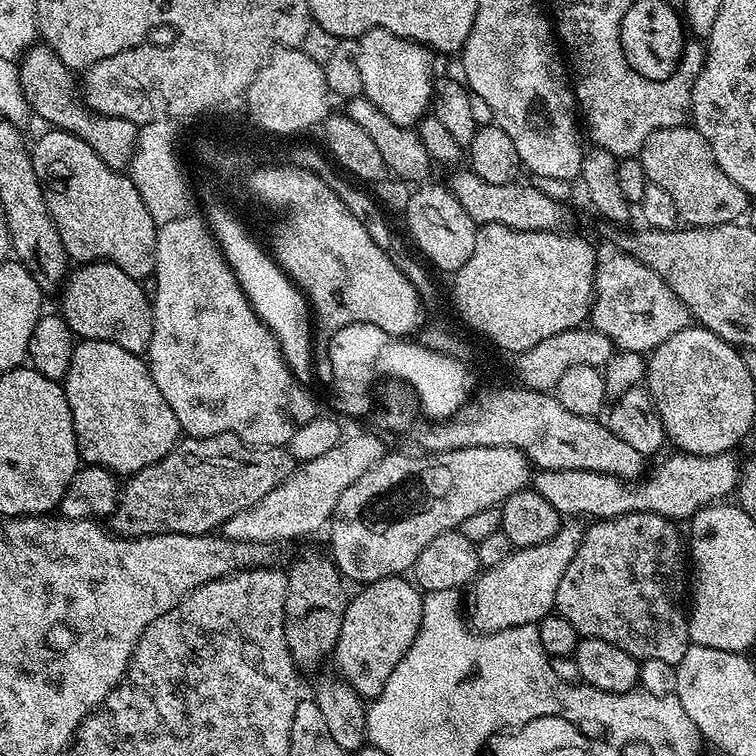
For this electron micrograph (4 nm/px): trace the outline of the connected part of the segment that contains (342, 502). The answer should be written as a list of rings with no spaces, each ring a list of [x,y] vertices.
[[[517,448],[454,449],[449,452],[403,455],[392,456],[392,454],[386,454],[374,467],[366,470],[366,474],[362,474],[362,478],[358,478],[358,482],[346,486],[342,498],[338,498],[338,506],[334,510],[330,521],[330,529],[332,528],[332,548],[330,547],[330,555],[336,561],[336,569],[344,577],[345,581],[352,582],[352,580],[357,580],[357,585],[363,586],[372,584],[374,581],[381,580],[387,576],[399,576],[407,573],[412,565],[416,563],[418,554],[422,554],[422,550],[426,550],[426,546],[430,546],[430,542],[434,542],[434,538],[438,538],[438,534],[459,529],[460,524],[466,522],[466,518],[469,518],[470,515],[503,504],[506,498],[510,498],[510,494],[519,492],[530,480],[530,471],[528,472],[530,461]]]

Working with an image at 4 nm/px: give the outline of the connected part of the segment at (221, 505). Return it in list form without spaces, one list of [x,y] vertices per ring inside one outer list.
[[[233,432],[181,439],[158,462],[131,473],[123,481],[120,501],[110,515],[111,531],[129,538],[215,533],[234,514],[262,502],[274,486],[296,471],[298,460],[288,450],[284,446],[265,448],[247,444]]]

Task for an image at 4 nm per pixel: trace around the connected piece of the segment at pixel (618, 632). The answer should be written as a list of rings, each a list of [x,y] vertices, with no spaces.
[[[631,512],[621,516],[612,516],[609,520],[596,520],[584,528],[584,536],[576,547],[574,558],[570,558],[570,566],[566,566],[566,574],[562,574],[562,582],[558,582],[555,611],[574,626],[574,630],[584,638],[598,638],[602,642],[610,642],[610,646],[618,646],[618,650],[626,650],[636,660],[647,662],[657,660],[660,664],[675,666],[682,662],[686,650],[690,646],[688,639],[688,617],[686,615],[686,544],[675,523],[667,516],[659,516],[653,512]]]

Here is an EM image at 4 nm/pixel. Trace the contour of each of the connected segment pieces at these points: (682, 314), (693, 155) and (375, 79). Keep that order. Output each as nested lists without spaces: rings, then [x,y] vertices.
[[[615,254],[599,261],[596,265],[596,286],[590,313],[591,327],[612,339],[617,349],[625,352],[651,353],[666,338],[678,330],[689,327],[688,307],[666,286],[650,266],[635,256]]]
[[[694,126],[663,128],[657,132],[651,132],[644,139],[644,148],[638,153],[638,158],[642,162],[644,173],[648,176],[648,183],[657,184],[670,194],[671,201],[677,207],[679,219],[685,225],[693,228],[713,228],[719,224],[739,221],[749,211],[748,193],[744,192],[742,186],[738,186],[738,182],[731,180],[718,166],[706,138],[702,138],[702,134]]]
[[[372,28],[359,37],[358,71],[362,76],[362,94],[386,118],[403,128],[411,128],[419,124],[433,103],[434,79],[432,80],[432,64],[428,61],[429,49],[414,40],[407,40],[385,28]]]

